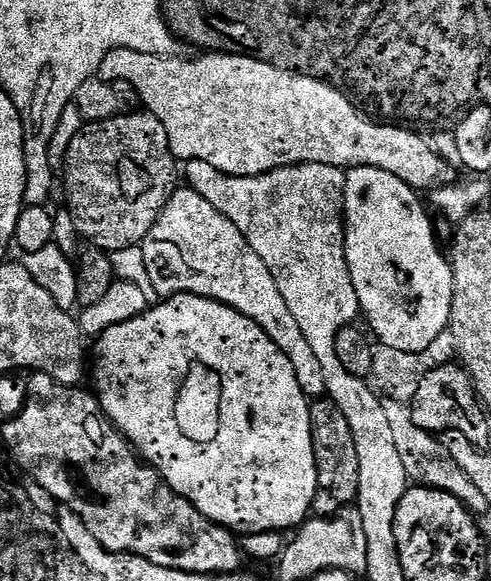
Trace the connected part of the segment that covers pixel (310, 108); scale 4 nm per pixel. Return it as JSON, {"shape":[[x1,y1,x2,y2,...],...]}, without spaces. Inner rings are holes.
{"shape":[[112,49,98,72,101,80,127,81,138,92,139,99,146,104,143,106,164,123,179,162,212,163,212,167,237,177,259,177,290,165,331,165,343,171,363,165,388,171,416,191,433,191,455,180,455,170,423,134,366,116,345,94,320,79,233,53,214,51,209,55,194,55,198,57,191,61,182,56,161,57,136,49]]}

